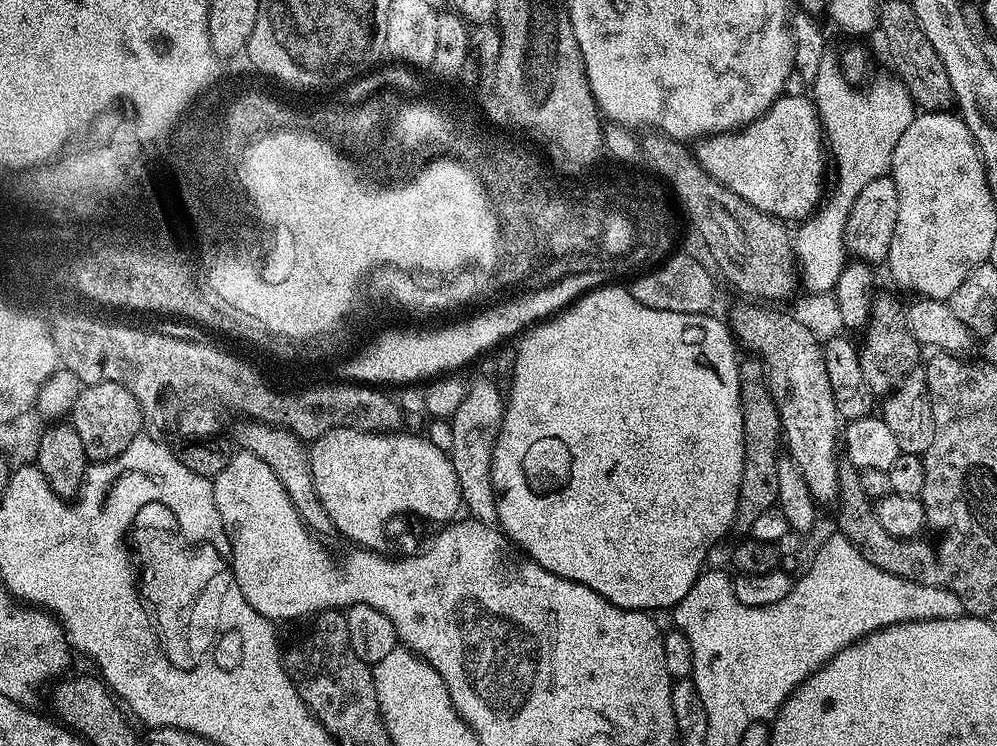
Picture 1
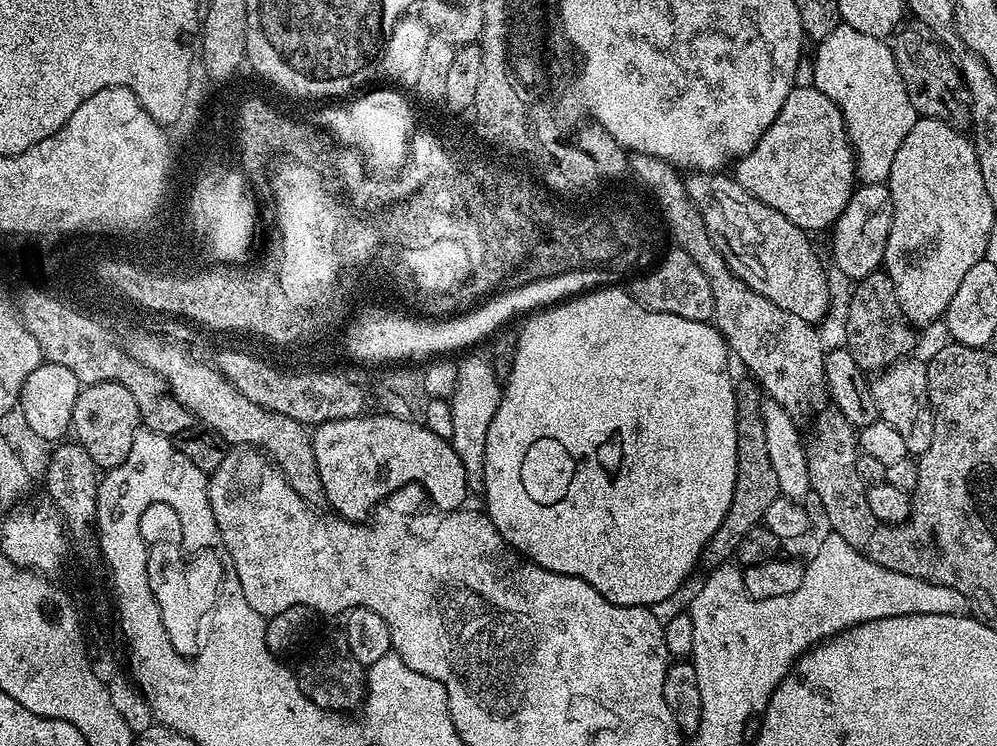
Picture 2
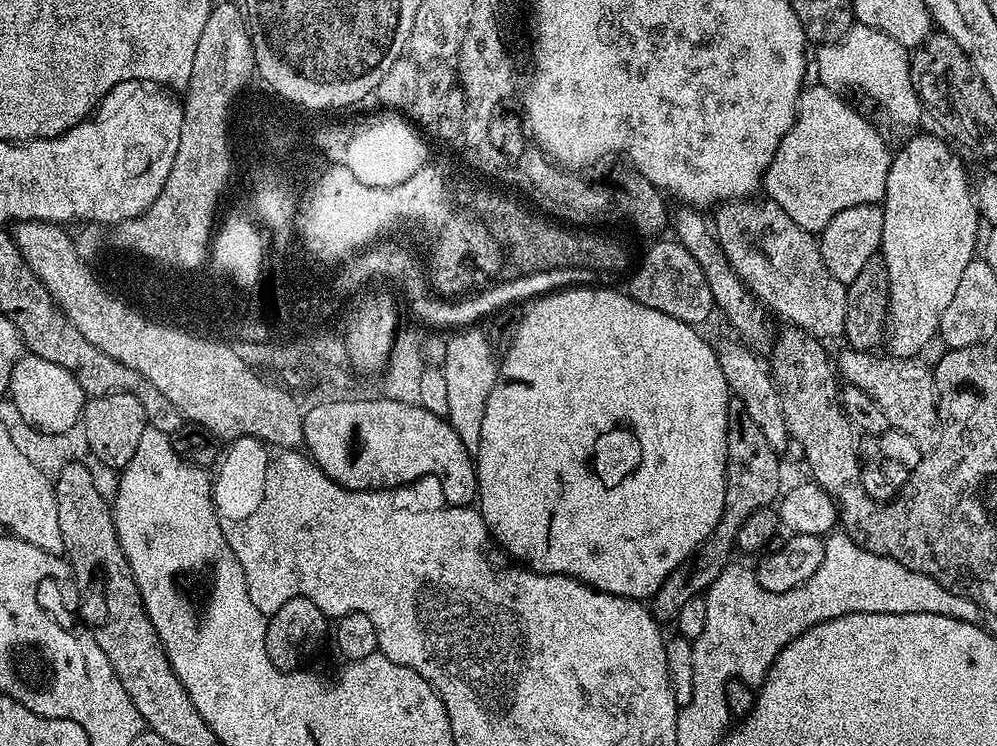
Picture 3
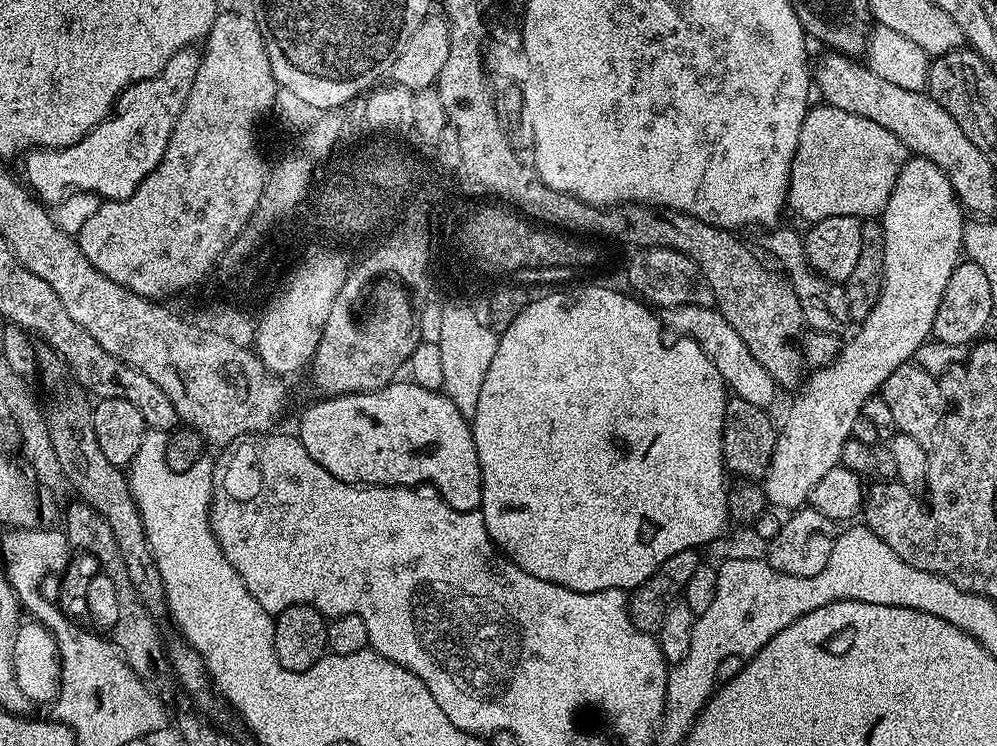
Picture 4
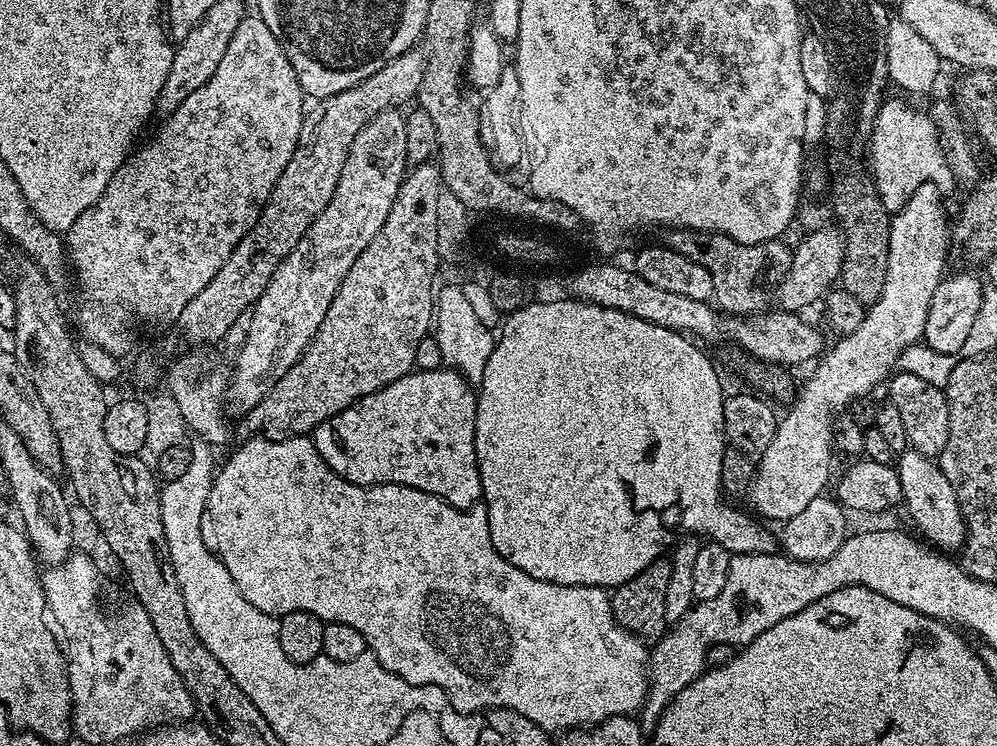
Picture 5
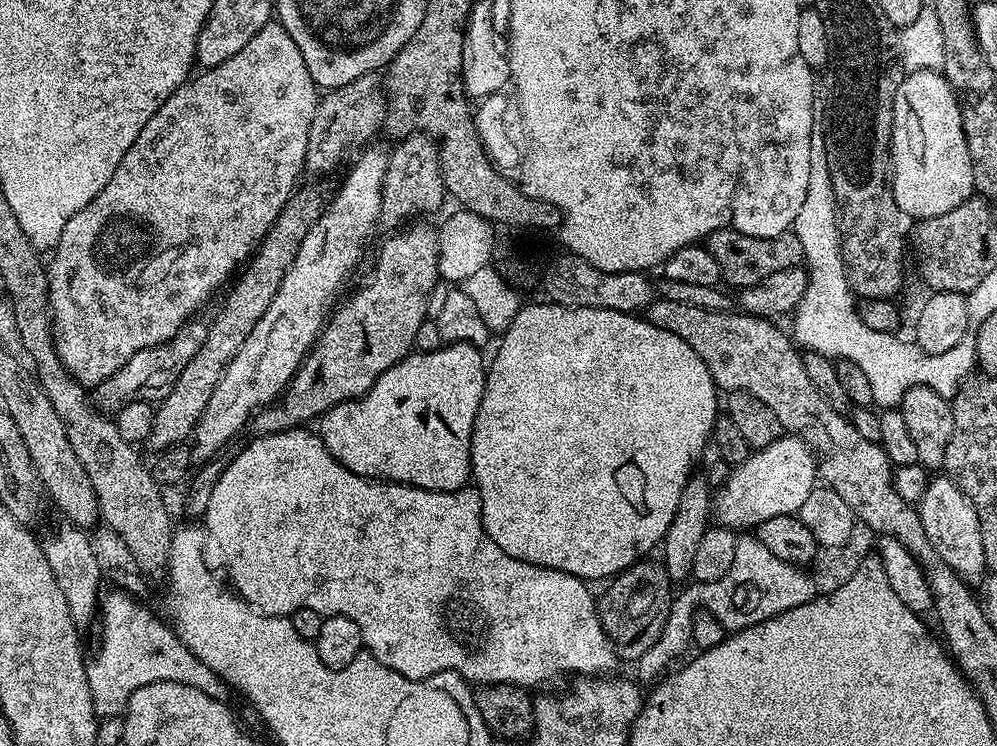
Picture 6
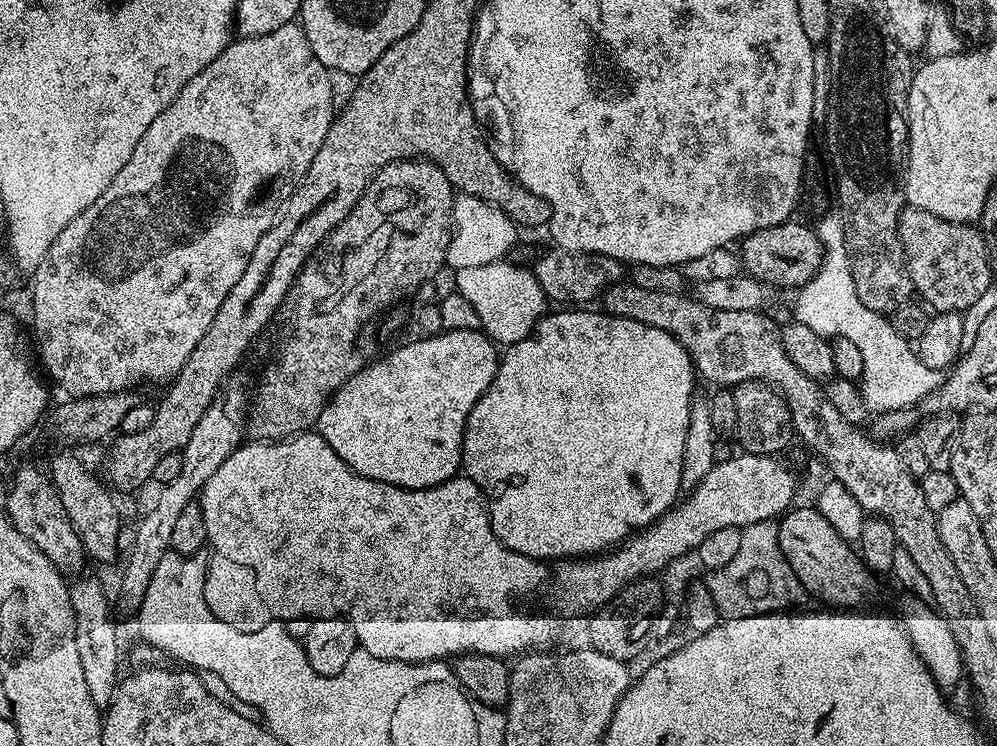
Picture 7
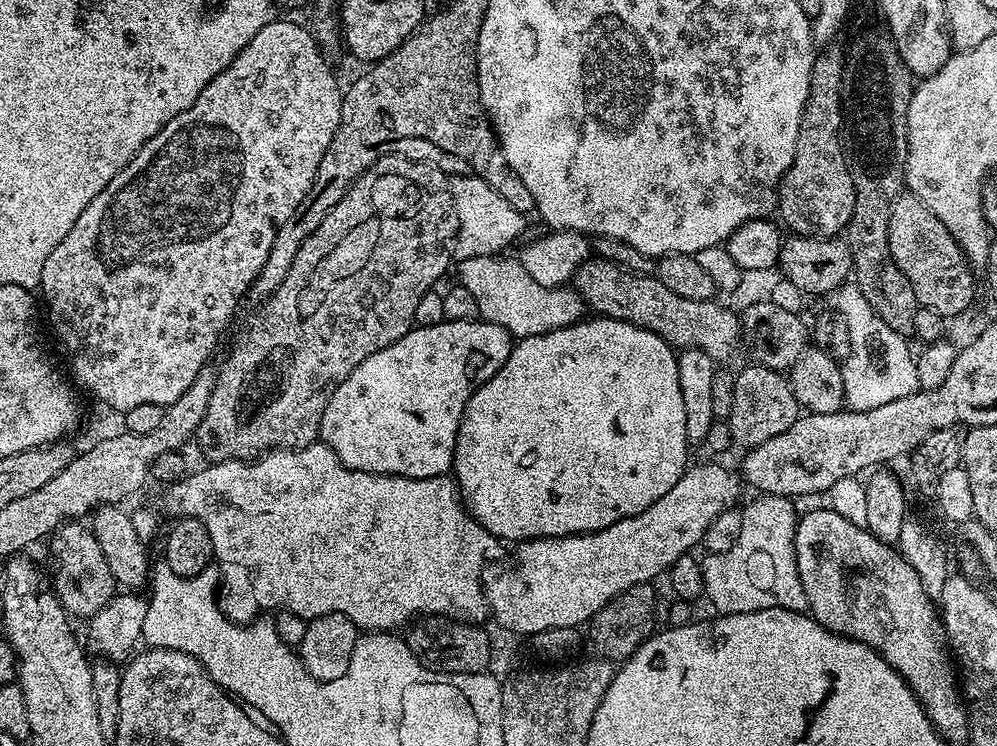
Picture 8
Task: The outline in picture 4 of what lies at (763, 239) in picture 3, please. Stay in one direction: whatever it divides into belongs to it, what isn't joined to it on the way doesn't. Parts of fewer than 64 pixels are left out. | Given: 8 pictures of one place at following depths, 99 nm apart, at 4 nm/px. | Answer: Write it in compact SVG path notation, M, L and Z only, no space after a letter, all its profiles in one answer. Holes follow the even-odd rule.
M773 227L767 233L769 236L764 240L764 248L768 252L780 252L776 260L780 263L781 270L784 271L783 275L792 284L794 294L802 306L805 325L813 332L843 333L843 328L849 327L850 324L848 303L843 287L812 269L808 256L804 252L804 236L801 233L796 233L792 228L780 227Z

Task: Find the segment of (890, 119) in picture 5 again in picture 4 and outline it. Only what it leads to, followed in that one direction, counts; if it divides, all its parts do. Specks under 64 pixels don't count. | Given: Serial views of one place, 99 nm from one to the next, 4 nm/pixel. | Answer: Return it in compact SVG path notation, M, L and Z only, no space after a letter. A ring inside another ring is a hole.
M823 102L817 104L817 108L816 105L809 107L802 122L802 130L798 134L798 150L794 154L788 183L787 207L793 208L802 219L808 220L809 225L839 216L879 217L886 202L890 202L890 194L894 190L896 180L904 171L904 164L910 159L907 146L894 134L890 134L886 126L878 126L878 122L870 122L870 118L838 110Z

